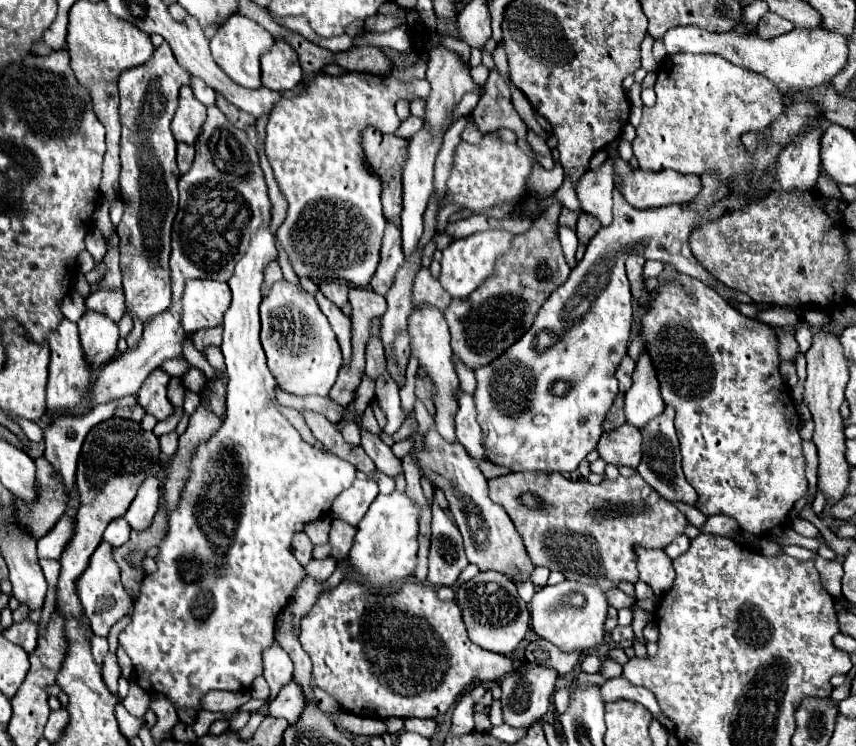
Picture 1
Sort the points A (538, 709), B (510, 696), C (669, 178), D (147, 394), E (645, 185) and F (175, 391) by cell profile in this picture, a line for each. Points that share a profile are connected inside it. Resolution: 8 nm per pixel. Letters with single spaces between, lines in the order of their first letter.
A B
C E
D
F

